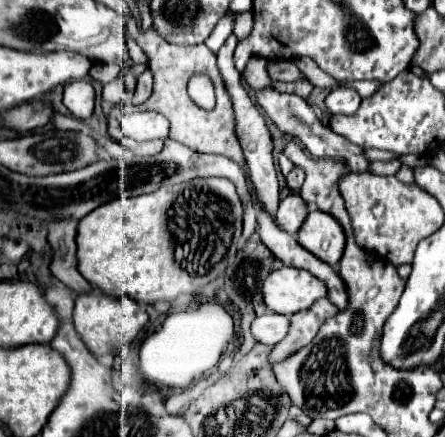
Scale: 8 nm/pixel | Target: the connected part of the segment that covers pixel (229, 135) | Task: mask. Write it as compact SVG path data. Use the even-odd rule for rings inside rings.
M128 21L128 31L136 39L136 43L142 47L142 51L148 57L148 67L154 75L154 91L146 103L140 105L140 109L152 109L162 113L170 121L170 141L182 143L190 147L192 151L198 153L208 153L208 155L226 155L228 159L236 161L244 171L246 171L246 161L242 155L240 141L236 137L236 117L232 109L232 99L230 93L226 91L226 85L222 81L220 69L216 65L216 55L206 47L206 45L194 45L194 47L182 47L182 45L172 45L164 37L160 37L154 29L148 33L142 33L136 23ZM188 67L206 67L210 73L214 87L216 87L216 107L212 111L200 109L188 95L186 83L188 83Z

